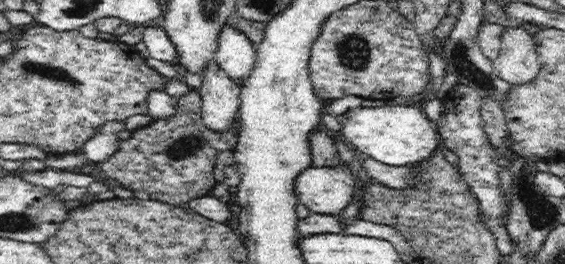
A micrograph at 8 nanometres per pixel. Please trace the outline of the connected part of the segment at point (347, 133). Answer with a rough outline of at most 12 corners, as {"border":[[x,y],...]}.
{"border":[[412,105],[359,107],[338,135],[393,166],[429,158],[435,124]]}

